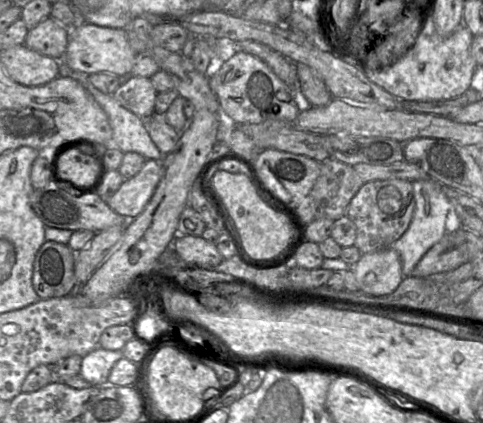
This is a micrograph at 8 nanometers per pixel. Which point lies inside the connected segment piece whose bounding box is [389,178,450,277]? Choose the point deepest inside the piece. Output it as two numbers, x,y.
428,225

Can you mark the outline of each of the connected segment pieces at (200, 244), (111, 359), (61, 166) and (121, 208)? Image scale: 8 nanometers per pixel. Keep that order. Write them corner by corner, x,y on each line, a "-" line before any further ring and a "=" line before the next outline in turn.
176,233
173,249
183,261
198,267
217,266
224,260
216,245
201,236
=
98,347
82,358
80,375
92,386
106,386
111,369
123,355
122,350
=
78,149
65,152
58,160
58,173
78,186
88,186
93,183
98,171
97,162
=
147,159
141,170
134,177
124,180
106,204
126,219
134,219
153,196
162,177
162,171
160,161

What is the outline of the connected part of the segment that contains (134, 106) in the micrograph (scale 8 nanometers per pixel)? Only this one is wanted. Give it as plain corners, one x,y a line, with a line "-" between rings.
128,76
113,93
113,97
133,114
148,119
154,114
157,94
150,78

